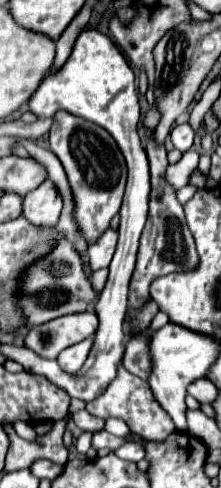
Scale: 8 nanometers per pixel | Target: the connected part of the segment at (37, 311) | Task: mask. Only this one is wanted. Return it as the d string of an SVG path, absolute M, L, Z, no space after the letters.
M61 239L55 251L47 255L47 259L35 263L35 271L27 275L27 283L23 283L21 291L23 291L23 309L27 311L27 323L31 325L47 323L51 319L63 317L65 313L93 311L93 305L99 295L89 281L89 273L85 271L81 253L67 239Z

